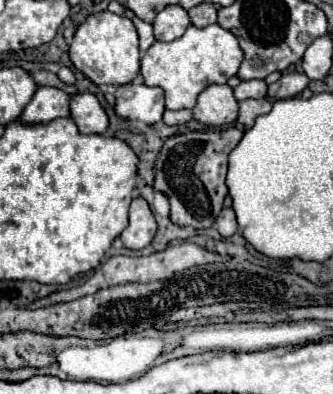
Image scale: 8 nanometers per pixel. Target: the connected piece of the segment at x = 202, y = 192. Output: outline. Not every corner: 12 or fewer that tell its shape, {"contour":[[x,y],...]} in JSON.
{"contour":[[243,130],[165,140],[155,190],[179,226],[211,228]]}

